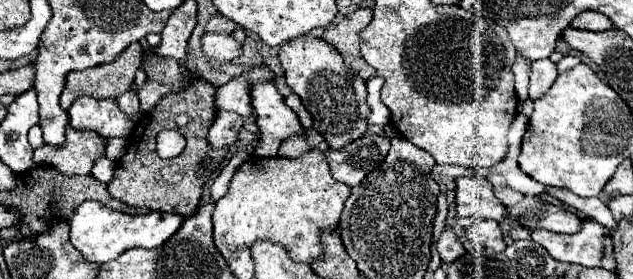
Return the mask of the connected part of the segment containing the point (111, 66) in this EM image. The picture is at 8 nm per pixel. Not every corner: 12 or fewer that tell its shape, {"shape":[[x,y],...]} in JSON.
{"shape":[[142,46],[114,62],[70,72],[60,96],[68,110],[80,96],[118,98],[130,90]]}

